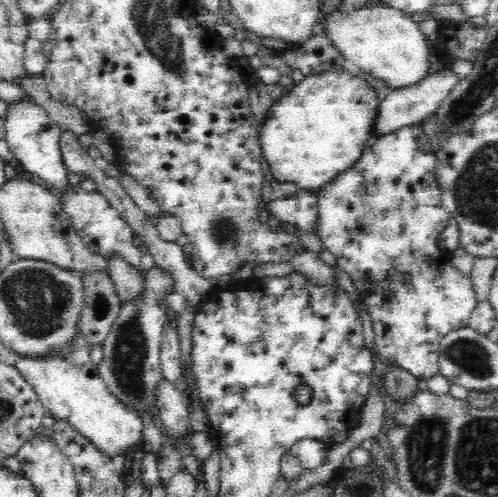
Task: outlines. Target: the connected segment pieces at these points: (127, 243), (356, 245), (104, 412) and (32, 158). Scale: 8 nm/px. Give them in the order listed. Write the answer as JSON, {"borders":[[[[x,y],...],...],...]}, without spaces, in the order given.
{"borders":[[[[81,187],[68,188],[60,196],[62,211],[66,213],[70,226],[82,238],[84,244],[94,253],[103,257],[120,255],[126,259],[129,265],[138,269],[141,273],[148,272],[155,267],[153,256],[150,253],[143,254],[138,247],[132,245],[133,228],[122,220],[121,214],[108,202],[108,199],[96,192],[84,192]]],[[[422,124],[404,126],[374,139],[362,156],[348,170],[317,190],[318,222],[315,235],[346,271],[373,324],[376,353],[383,363],[393,362],[419,381],[438,374],[438,346],[450,331],[469,326],[476,294],[471,278],[444,261],[438,248],[438,234],[446,228],[450,213],[442,205],[442,191],[437,181],[437,152]]],[[[82,336],[75,340],[73,351],[63,359],[12,356],[11,361],[36,391],[48,415],[66,421],[104,456],[113,459],[118,455],[126,456],[130,451],[136,452],[141,449],[138,442],[142,438],[143,420],[110,393],[90,353]]],[[[34,101],[10,103],[7,108],[5,122],[5,142],[10,153],[15,158],[15,163],[20,163],[30,175],[36,174],[44,182],[52,184],[60,194],[68,188],[69,170],[61,156],[59,127],[50,120],[47,112]]]]}

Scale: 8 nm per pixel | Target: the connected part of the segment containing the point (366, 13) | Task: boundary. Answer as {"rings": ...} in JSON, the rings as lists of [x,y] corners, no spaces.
{"rings":[[[376,3],[374,6],[364,5],[359,11],[341,14],[337,10],[327,16],[325,24],[326,35],[330,37],[336,45],[336,49],[342,53],[345,60],[351,61],[354,66],[375,79],[384,83],[388,90],[396,90],[414,86],[428,75],[430,68],[430,56],[435,52],[432,48],[432,40],[426,40],[426,36],[420,32],[419,25],[410,19],[410,16],[404,14],[397,8],[384,6],[382,3]]]}

